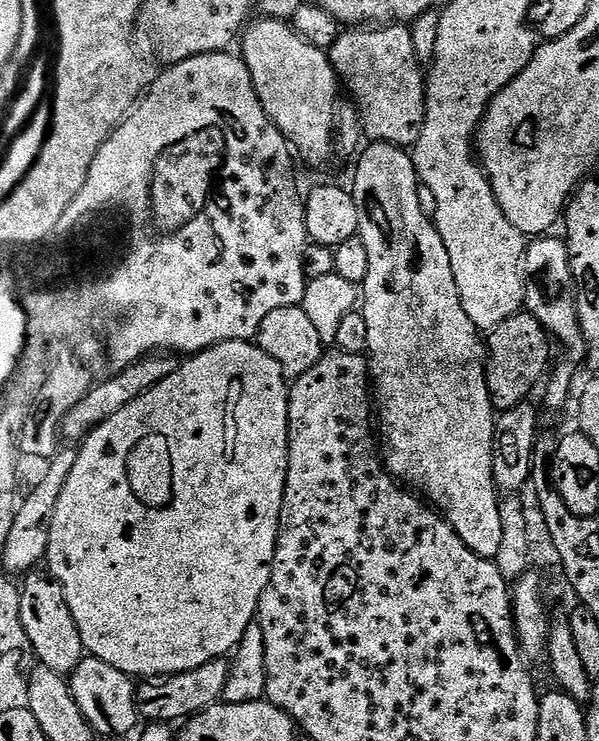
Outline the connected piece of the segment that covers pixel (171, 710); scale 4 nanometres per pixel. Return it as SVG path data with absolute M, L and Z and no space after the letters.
M227 659L211 660L198 670L186 670L173 676L153 676L144 678L135 685L136 710L148 722L187 721L210 706L221 703L226 690L226 678L230 674L230 663Z

